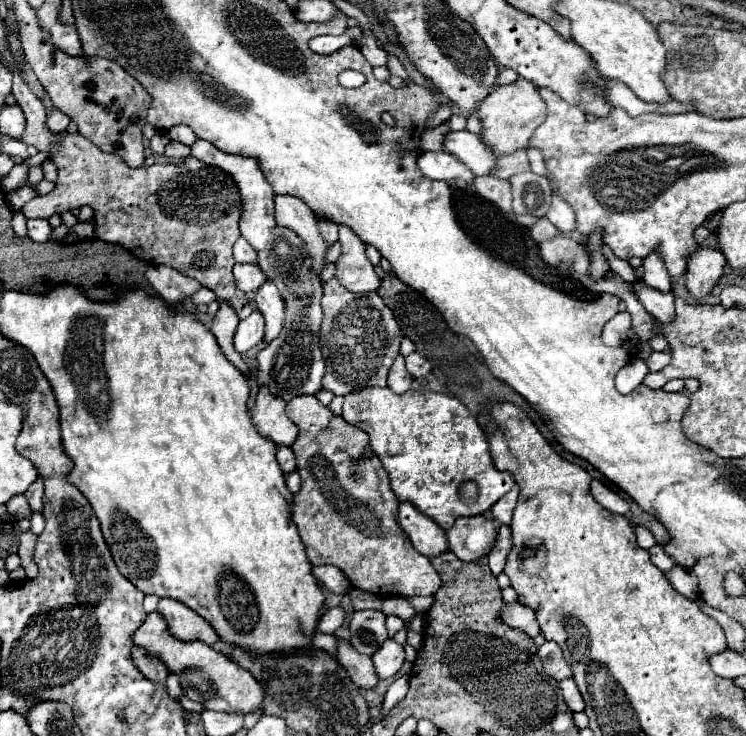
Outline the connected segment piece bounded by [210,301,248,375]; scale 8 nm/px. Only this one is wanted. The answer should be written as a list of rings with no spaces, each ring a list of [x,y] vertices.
[[[222,301],[222,303],[220,303],[220,309],[218,309],[216,317],[214,317],[214,323],[212,323],[210,331],[212,331],[214,337],[218,339],[218,345],[220,345],[222,353],[226,355],[226,359],[228,359],[234,367],[238,367],[244,375],[248,375],[248,365],[244,363],[242,355],[240,355],[240,353],[234,349],[234,345],[232,345],[232,339],[234,339],[234,331],[236,331],[238,321],[240,321],[240,319],[238,319],[234,307],[232,307],[228,301]]]

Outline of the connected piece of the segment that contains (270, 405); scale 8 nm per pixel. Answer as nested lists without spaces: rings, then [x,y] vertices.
[[[260,389],[256,397],[256,405],[250,411],[250,417],[260,435],[274,441],[276,445],[290,447],[292,441],[296,441],[298,437],[298,429],[284,413],[284,407],[286,407],[284,401],[268,393],[268,389]]]

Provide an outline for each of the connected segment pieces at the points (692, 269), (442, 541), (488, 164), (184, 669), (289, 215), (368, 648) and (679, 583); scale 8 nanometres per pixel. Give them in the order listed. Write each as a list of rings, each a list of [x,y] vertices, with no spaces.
[[[696,249],[688,259],[686,289],[694,299],[704,299],[718,285],[726,267],[726,257],[716,249]]]
[[[400,503],[400,525],[404,533],[410,537],[412,545],[418,549],[418,553],[424,553],[426,557],[438,557],[440,553],[448,551],[448,537],[446,531],[436,525],[428,515],[420,513],[412,503]]]
[[[448,131],[444,137],[444,151],[458,157],[474,175],[488,175],[496,165],[496,157],[492,157],[484,141],[468,131]]]
[[[150,613],[142,627],[134,633],[134,645],[144,645],[148,653],[160,657],[166,661],[168,669],[178,675],[180,685],[190,691],[190,699],[200,703],[204,709],[210,711],[222,711],[222,713],[242,713],[248,715],[252,711],[262,711],[262,701],[264,701],[264,691],[260,689],[260,683],[242,667],[232,663],[226,655],[214,651],[212,647],[204,645],[202,641],[192,641],[192,643],[182,643],[176,641],[166,627],[164,617],[160,613]]]
[[[278,195],[276,197],[276,225],[292,229],[306,241],[308,255],[314,259],[314,271],[320,273],[324,269],[324,253],[328,251],[328,245],[320,237],[318,221],[314,213],[310,211],[310,207],[298,197]]]
[[[354,611],[350,619],[350,643],[356,651],[364,655],[376,653],[380,645],[388,639],[388,631],[384,625],[386,615],[382,611]]]
[[[674,567],[674,571],[666,573],[668,581],[672,583],[672,587],[682,593],[688,599],[694,599],[698,595],[698,583],[696,583],[696,575],[684,567]]]

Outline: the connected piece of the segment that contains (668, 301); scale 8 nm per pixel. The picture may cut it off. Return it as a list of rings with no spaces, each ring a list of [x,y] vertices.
[[[638,281],[638,283],[632,283],[634,287],[634,293],[636,297],[640,299],[640,303],[644,305],[644,309],[656,317],[660,323],[670,323],[676,313],[674,313],[674,293],[660,293],[652,287],[648,287],[646,283]]]

